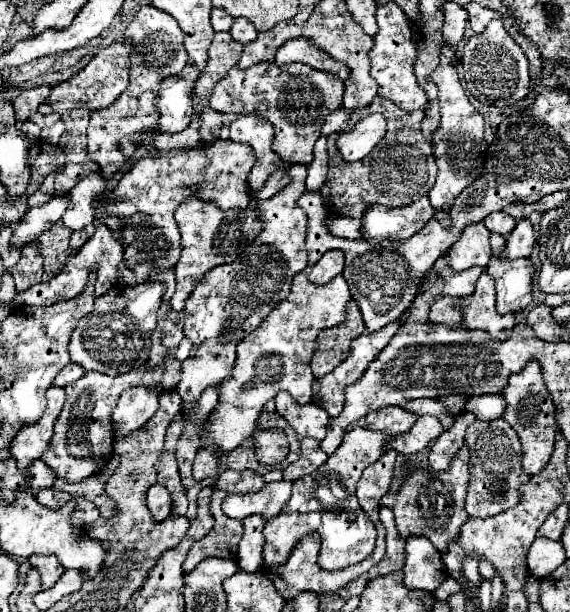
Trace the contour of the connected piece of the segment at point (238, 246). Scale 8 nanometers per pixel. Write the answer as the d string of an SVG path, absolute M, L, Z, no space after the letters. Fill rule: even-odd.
M287 169L275 171L267 179L267 183L263 185L261 191L249 189L251 201L249 201L249 207L245 207L245 211L241 211L241 209L221 211L219 207L213 207L213 203L193 199L193 195L177 207L175 219L177 219L179 229L181 229L181 257L175 265L177 291L171 297L171 307L175 311L183 311L185 299L193 293L195 285L203 279L203 275L207 271L211 271L217 265L235 261L243 253L243 249L255 241L255 237L261 233L261 219L257 219L257 203L263 199L271 199L273 195L281 193L283 187L289 185L289 181L291 181L291 175L287 173Z

